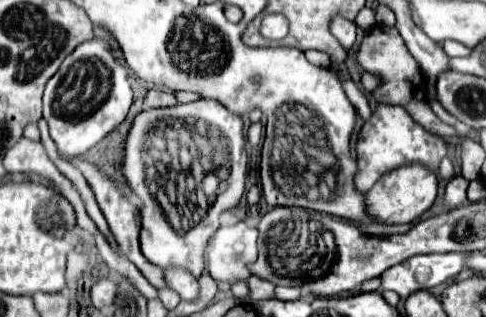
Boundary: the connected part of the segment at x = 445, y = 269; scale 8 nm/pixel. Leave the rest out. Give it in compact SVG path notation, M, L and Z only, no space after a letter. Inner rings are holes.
M467 251L463 253L443 253L443 255L417 255L401 265L391 267L381 275L383 289L399 293L401 301L421 289L431 289L447 279L453 279L465 269Z

